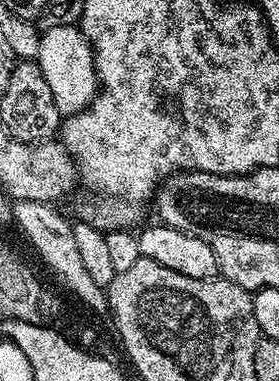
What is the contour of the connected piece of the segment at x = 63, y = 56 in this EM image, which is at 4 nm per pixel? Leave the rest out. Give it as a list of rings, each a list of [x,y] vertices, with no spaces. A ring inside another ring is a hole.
[[[78,26],[51,27],[39,36],[38,65],[57,101],[60,116],[75,115],[86,111],[97,90],[95,77],[95,54]]]

